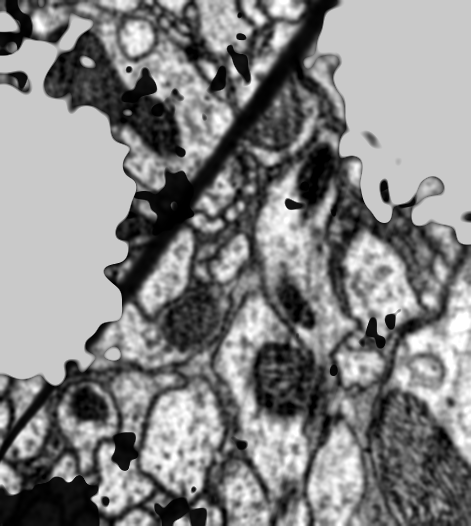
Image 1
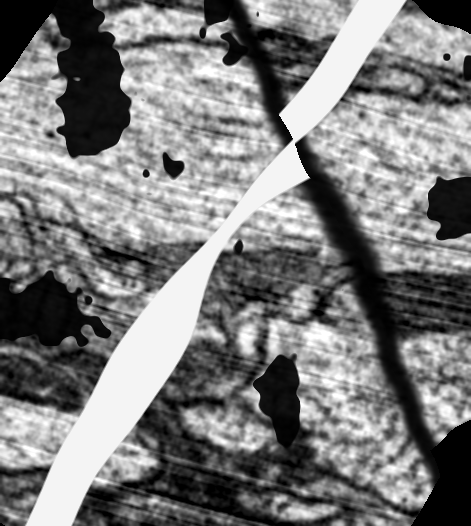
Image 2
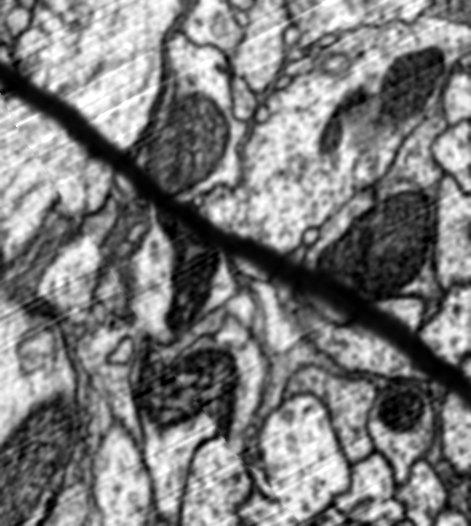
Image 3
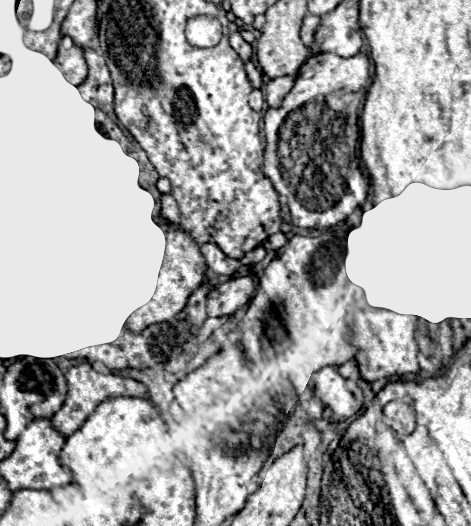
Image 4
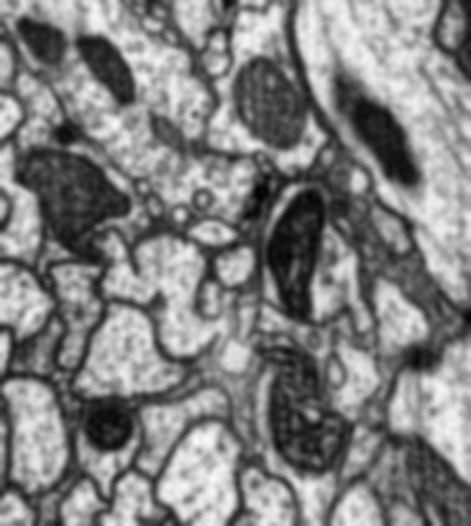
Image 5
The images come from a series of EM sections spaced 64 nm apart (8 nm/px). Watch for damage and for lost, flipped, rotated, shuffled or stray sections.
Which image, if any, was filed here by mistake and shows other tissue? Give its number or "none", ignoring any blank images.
2

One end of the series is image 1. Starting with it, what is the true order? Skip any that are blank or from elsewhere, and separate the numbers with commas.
1, 4, 3, 5

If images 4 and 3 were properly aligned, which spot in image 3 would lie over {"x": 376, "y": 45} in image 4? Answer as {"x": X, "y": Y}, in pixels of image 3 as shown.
{"x": 171, "y": 17}

